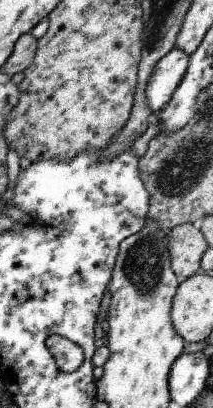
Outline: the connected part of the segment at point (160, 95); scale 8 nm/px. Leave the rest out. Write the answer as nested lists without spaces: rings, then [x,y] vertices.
[[[175,47],[153,67],[153,73],[145,85],[145,97],[152,119],[157,115],[157,111],[165,109],[171,101],[187,72],[189,57],[185,51]]]

